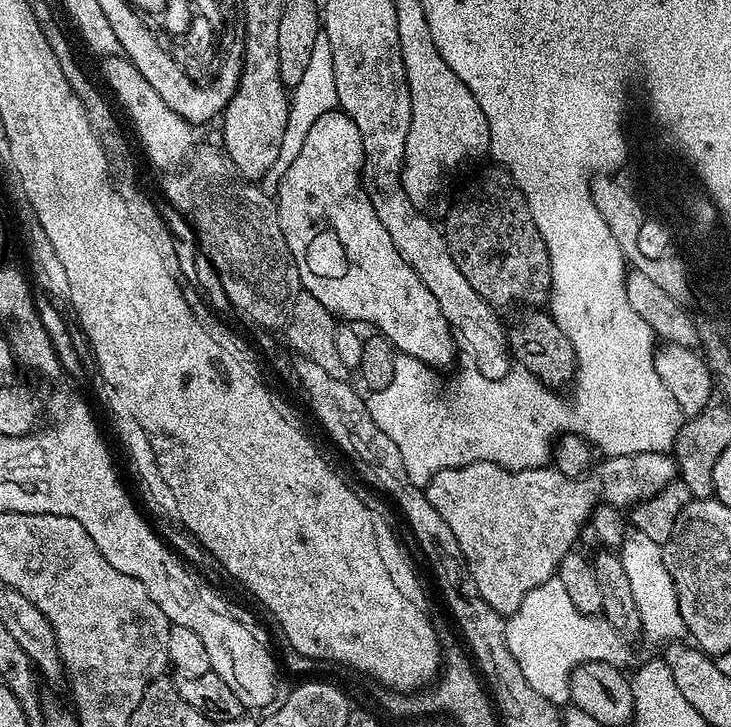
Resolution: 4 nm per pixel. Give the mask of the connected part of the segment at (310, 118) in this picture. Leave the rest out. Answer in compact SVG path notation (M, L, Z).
M321 38L314 42L314 51L310 54L310 63L307 64L306 70L302 73L298 86L291 89L286 131L282 133L282 150L278 150L278 158L274 158L274 166L270 166L270 170L266 170L266 174L258 181L265 192L275 194L282 182L282 174L286 174L290 162L294 162L298 150L302 150L302 142L306 142L306 134L310 134L310 126L314 126L314 122L318 122L318 118L322 114L331 112L337 107L337 98L338 90L334 82L330 42Z

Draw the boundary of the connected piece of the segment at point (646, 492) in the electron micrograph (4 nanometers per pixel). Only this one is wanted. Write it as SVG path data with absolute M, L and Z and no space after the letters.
M635 452L634 454L622 454L621 456L604 456L601 461L601 464L600 461L593 463L591 472L578 480L562 474L554 466L527 468L526 470L511 472L509 468L503 468L494 462L474 462L466 466L438 470L438 474L434 474L434 478L430 478L430 482L426 486L430 506L434 506L434 510L438 510L438 514L442 514L442 519L445 520L446 526L450 526L450 530L454 530L454 538L458 538L458 546L462 546L462 554L470 566L470 574L474 578L474 582L478 586L478 594L482 594L484 601L495 612L501 614L517 612L522 606L522 598L526 598L528 592L534 590L535 587L542 586L547 580L556 576L556 571L562 562L562 558L577 547L576 539L579 538L580 531L583 528L585 531L586 525L592 519L592 511L599 504L609 504L621 510L631 509L633 504L640 504L646 498L654 498L654 494L658 494L663 488L670 486L670 482L677 479L678 476L676 461L668 452Z

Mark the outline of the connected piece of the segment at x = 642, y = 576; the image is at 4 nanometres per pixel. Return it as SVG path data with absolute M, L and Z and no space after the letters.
M630 530L624 536L619 549L622 566L626 566L626 578L630 578L630 590L634 590L634 602L638 602L638 614L643 635L648 636L672 636L673 641L680 642L685 639L686 629L684 619L678 608L678 594L674 590L674 582L666 570L664 561L664 549L654 538L648 538L646 534Z

